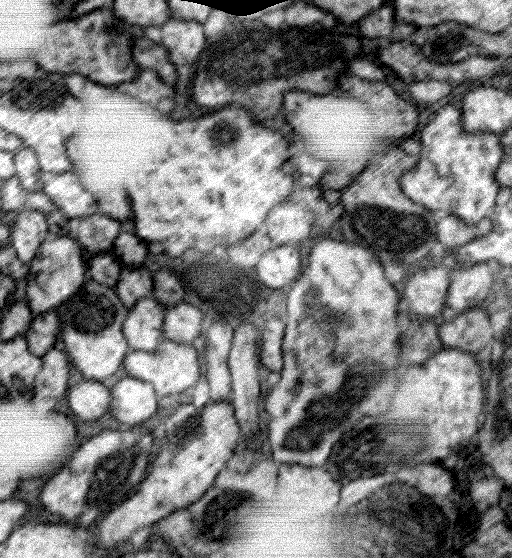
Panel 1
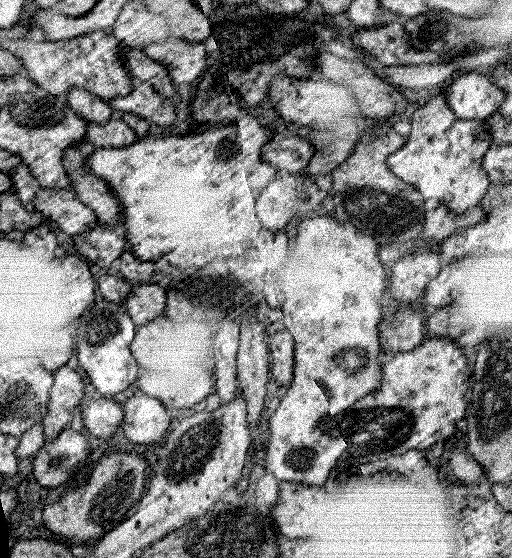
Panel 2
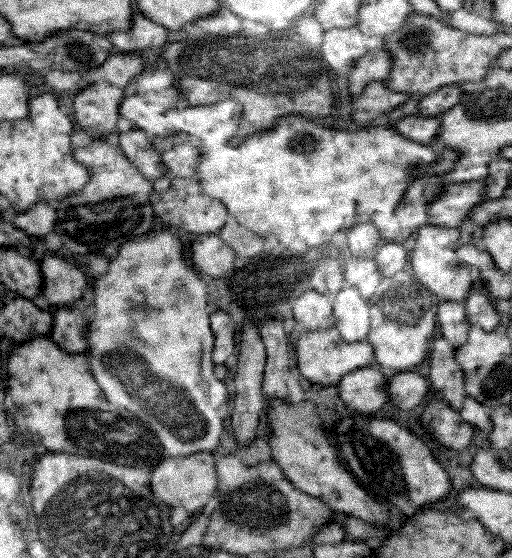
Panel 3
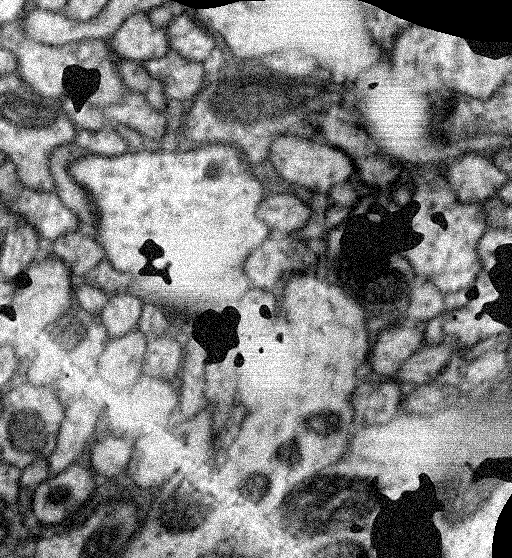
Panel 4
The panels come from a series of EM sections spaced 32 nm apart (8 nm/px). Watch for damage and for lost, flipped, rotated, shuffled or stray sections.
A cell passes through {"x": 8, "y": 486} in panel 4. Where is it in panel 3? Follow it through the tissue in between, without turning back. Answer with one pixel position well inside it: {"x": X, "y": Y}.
{"x": 504, "y": 425}

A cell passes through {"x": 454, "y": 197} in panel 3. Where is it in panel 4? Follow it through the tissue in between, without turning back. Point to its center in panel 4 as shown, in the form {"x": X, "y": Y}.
{"x": 44, "y": 211}

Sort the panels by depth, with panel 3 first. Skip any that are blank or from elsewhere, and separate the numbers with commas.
3, 1, 2, 4

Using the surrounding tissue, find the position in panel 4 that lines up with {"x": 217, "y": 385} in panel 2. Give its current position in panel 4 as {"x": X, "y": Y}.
{"x": 180, "y": 404}

